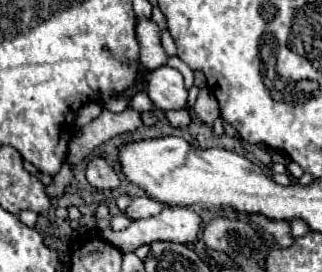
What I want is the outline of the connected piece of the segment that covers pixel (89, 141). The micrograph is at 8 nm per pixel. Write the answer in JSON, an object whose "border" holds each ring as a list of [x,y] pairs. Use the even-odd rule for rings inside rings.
{"border":[[[126,107],[120,113],[112,113],[112,111],[104,109],[98,119],[94,119],[86,127],[82,127],[80,129],[80,135],[76,135],[70,141],[68,161],[72,165],[80,163],[94,147],[102,145],[104,141],[112,139],[114,135],[122,135],[122,133],[128,133],[128,131],[136,131],[140,125],[142,125],[140,113],[134,111],[132,107]]]}

